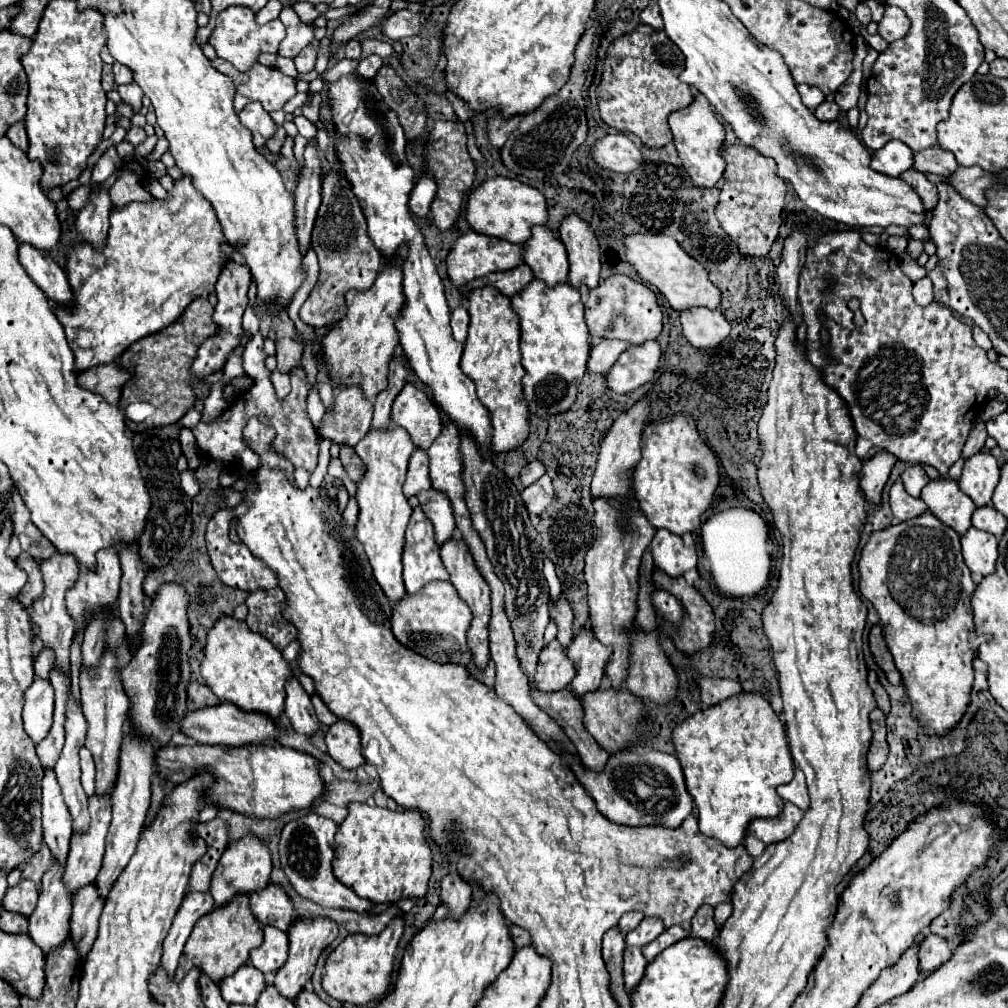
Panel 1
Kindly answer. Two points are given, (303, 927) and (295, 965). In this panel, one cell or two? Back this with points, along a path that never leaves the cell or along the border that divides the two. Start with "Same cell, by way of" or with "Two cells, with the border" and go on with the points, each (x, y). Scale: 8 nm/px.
Same cell, by way of (304, 962)

